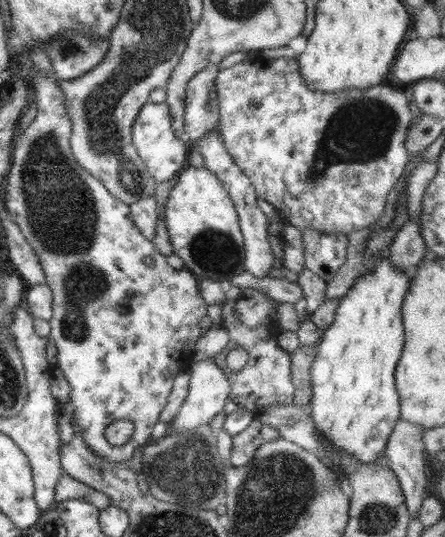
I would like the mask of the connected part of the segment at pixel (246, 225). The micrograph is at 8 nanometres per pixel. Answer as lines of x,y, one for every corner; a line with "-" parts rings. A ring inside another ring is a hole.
217,126
198,142
195,149
203,156
204,167
221,181
221,184
225,187
225,190
229,193
229,196
233,201
235,210
238,214
240,229
244,236
246,262
243,266
246,269
246,272
249,272
257,278
266,278
277,266
275,266
273,262
273,254
271,252
271,246
269,246
269,219
261,209
257,207
258,196
256,195
253,183
241,168
235,164
235,161
227,152

